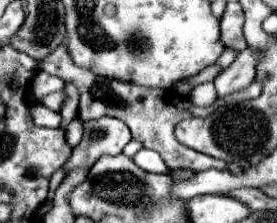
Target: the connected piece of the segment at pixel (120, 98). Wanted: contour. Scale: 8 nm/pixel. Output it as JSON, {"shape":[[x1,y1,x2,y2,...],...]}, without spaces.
{"shape":[[61,44,53,54,49,54,43,60,43,70,53,74,53,76,59,76,65,82,73,82,77,86,77,90,79,90,79,118,91,120,91,118,101,118,101,116,113,116,113,118,123,120,129,126,135,140,143,142,145,148,151,148,151,150,161,154,161,158,165,160,169,170,191,168,191,170,201,172,201,170,209,170,209,168,219,168,219,170,227,168,227,164,223,160,199,154,199,152,179,144,177,138,173,136,173,128,177,122,181,122,185,118,209,116,209,108,193,106,187,96,181,96,175,90,141,88,141,86,119,82,119,80,107,80,107,78,93,76,89,70,73,64,65,44]]}

